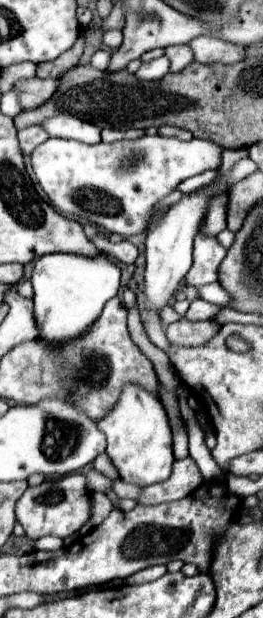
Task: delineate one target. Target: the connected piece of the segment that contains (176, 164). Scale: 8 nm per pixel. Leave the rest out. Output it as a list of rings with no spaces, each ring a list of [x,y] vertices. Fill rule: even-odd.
[[[142,136],[140,140],[126,140],[126,142],[100,142],[100,144],[82,144],[76,140],[62,140],[62,138],[48,138],[44,144],[34,148],[32,152],[32,168],[42,186],[42,190],[52,200],[54,208],[66,216],[76,216],[78,220],[88,220],[108,232],[132,236],[144,232],[146,216],[152,212],[154,204],[170,194],[182,180],[196,176],[206,170],[214,170],[220,164],[222,148],[208,140],[190,140],[182,142],[178,138],[166,136]],[[128,160],[134,160],[132,166],[126,166]]]

